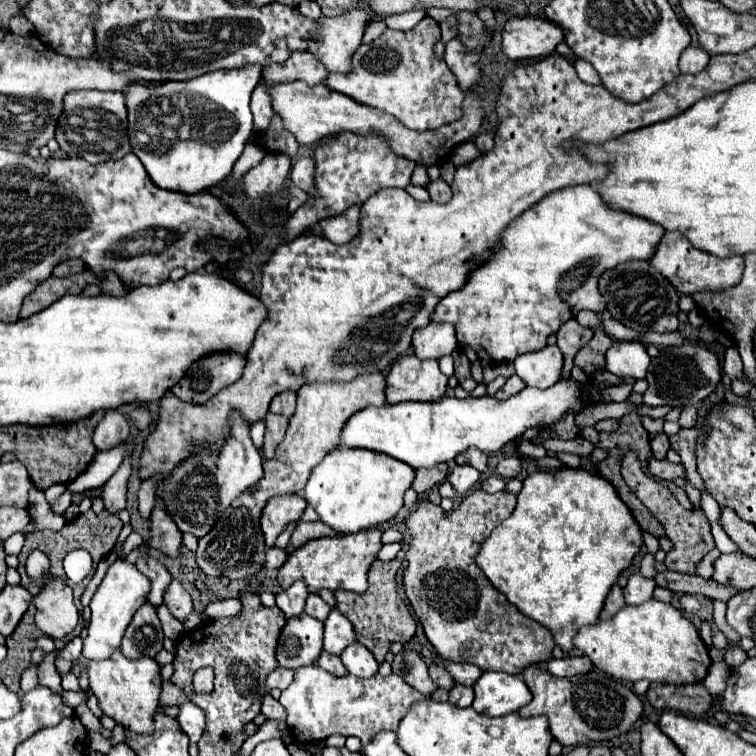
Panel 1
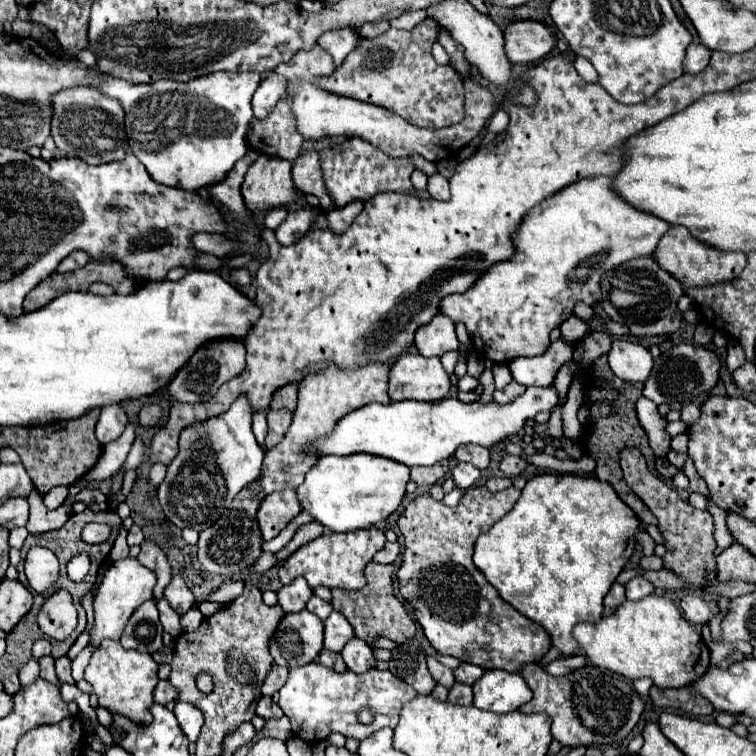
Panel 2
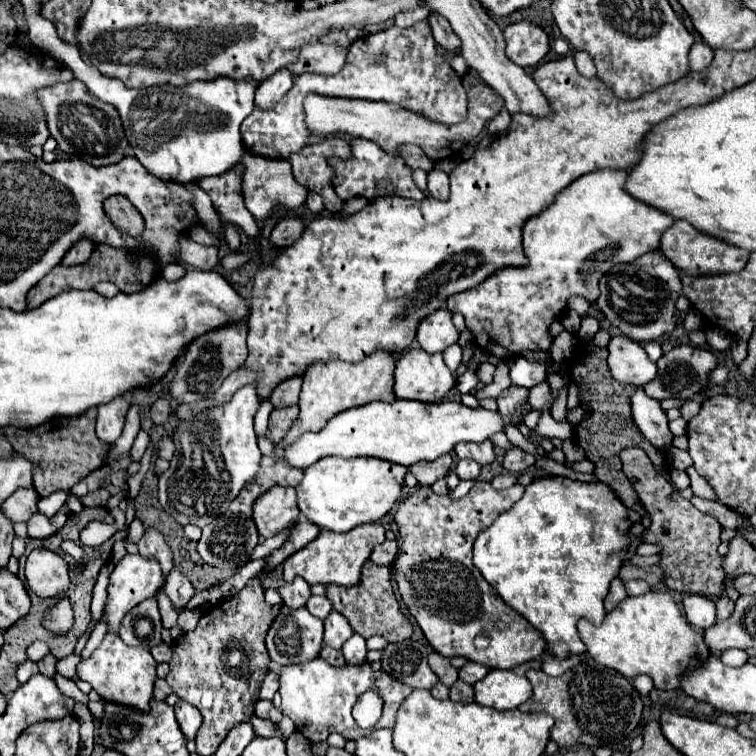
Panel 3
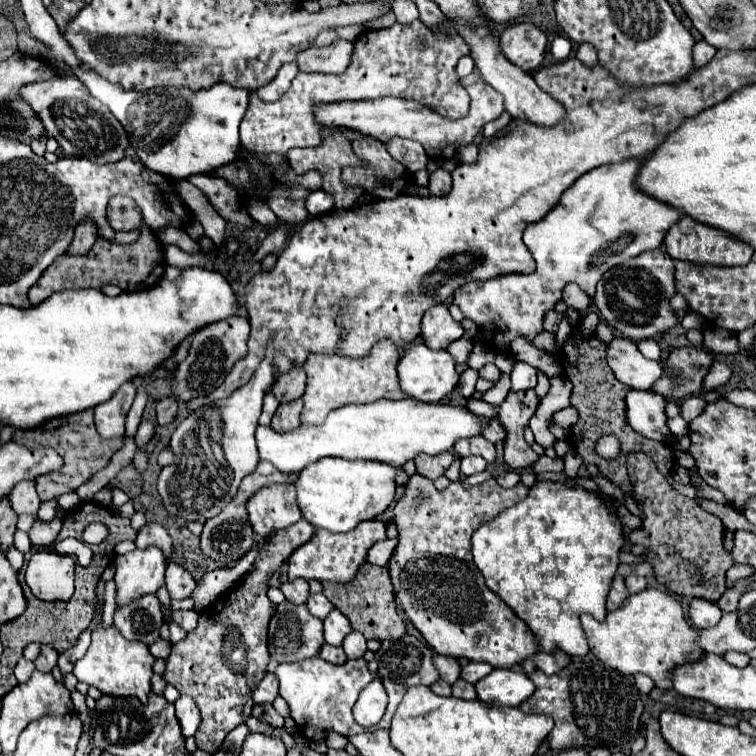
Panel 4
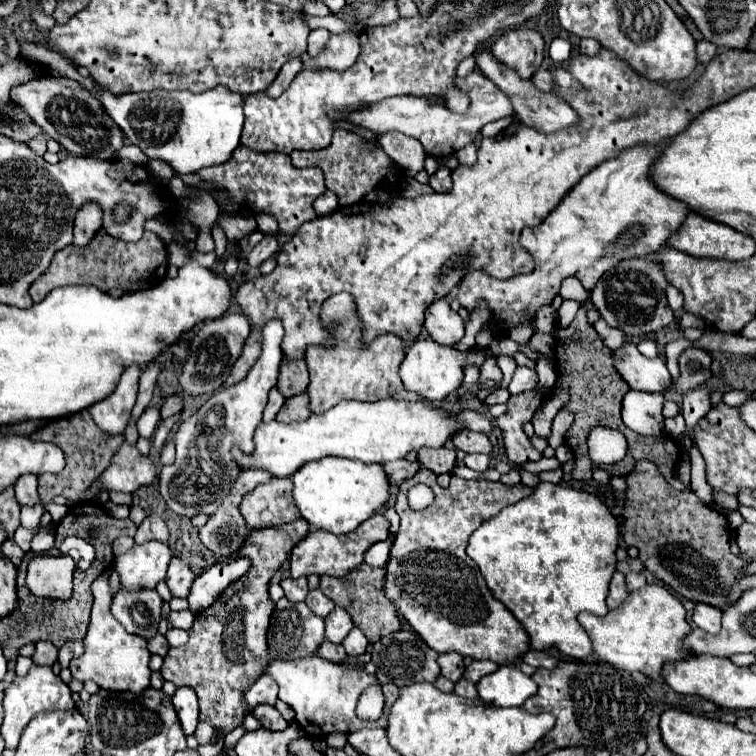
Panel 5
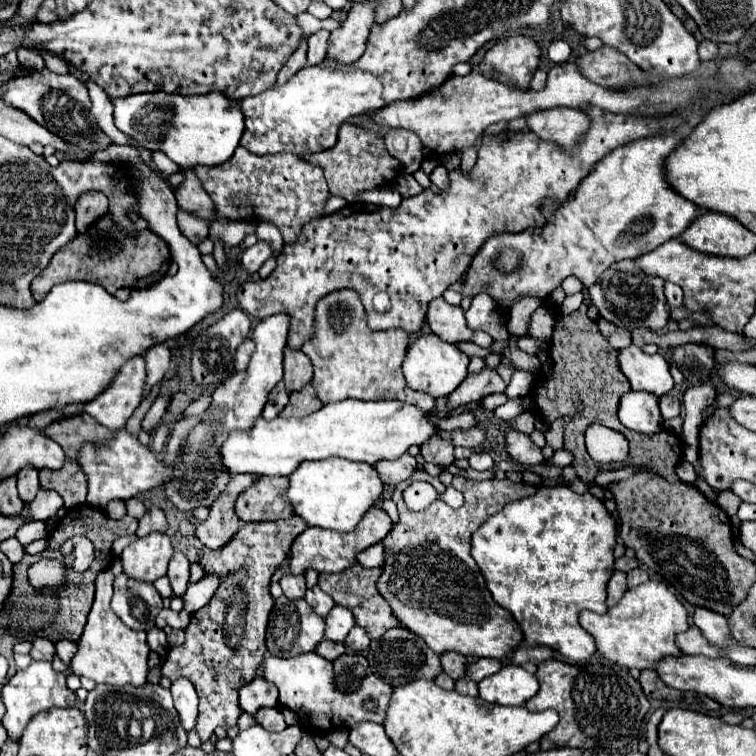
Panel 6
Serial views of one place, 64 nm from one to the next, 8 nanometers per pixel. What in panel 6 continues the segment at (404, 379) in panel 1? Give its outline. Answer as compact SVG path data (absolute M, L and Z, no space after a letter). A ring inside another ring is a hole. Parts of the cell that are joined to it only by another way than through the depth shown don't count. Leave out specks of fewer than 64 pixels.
M430 332L430 334L418 336L416 342L408 348L402 370L410 388L422 390L432 394L434 398L440 398L440 396L448 396L462 384L462 380L468 376L468 362L470 358L462 354L454 344L448 344L440 336Z

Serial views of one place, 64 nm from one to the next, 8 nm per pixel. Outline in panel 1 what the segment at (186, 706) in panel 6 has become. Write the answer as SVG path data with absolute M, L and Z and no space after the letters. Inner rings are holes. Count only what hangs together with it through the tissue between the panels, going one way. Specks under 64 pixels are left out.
M186 702L180 706L180 714L176 718L182 726L182 730L186 732L186 736L190 738L190 742L198 742L202 732L204 732L204 714L198 706L194 706L192 702Z

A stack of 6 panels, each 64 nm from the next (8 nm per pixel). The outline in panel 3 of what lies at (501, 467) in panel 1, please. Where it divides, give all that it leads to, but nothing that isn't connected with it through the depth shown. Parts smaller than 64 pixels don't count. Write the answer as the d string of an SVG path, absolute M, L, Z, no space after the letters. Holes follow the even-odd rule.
M512 446L512 448L508 448L508 452L504 456L504 468L508 472L524 472L528 466L534 464L534 460L536 460L534 454L528 454L522 448Z

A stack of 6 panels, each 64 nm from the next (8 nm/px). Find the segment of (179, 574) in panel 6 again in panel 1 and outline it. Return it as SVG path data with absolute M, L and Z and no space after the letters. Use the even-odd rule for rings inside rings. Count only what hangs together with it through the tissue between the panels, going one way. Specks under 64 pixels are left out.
M172 580L172 584L164 592L164 602L174 614L174 618L178 618L180 622L184 622L186 616L192 612L192 598L180 580Z

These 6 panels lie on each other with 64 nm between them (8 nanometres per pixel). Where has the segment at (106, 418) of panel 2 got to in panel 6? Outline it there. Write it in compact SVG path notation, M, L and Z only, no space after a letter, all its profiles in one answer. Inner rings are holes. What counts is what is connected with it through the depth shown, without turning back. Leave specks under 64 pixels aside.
M132 356L114 376L98 398L86 402L84 410L94 416L102 426L118 430L126 424L132 412L144 398L146 362L142 356Z

